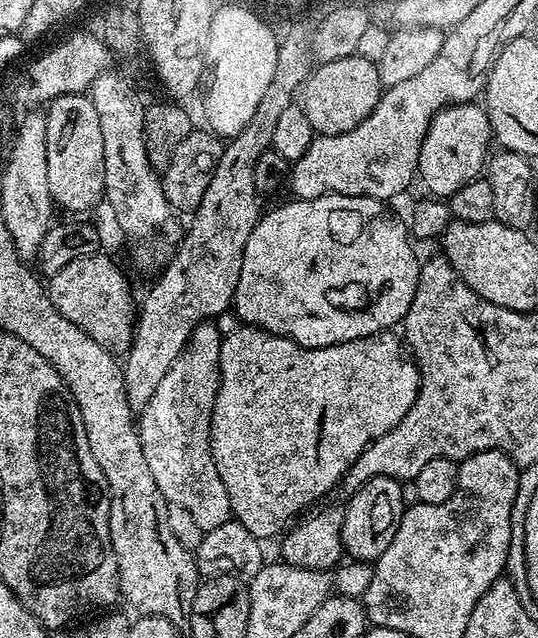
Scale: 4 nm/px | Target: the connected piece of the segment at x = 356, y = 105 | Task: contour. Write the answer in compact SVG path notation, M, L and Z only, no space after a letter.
M361 55L334 59L332 62L317 64L308 74L302 86L302 108L310 127L316 135L342 135L374 111L380 101L382 86L376 70L375 60L367 61Z

